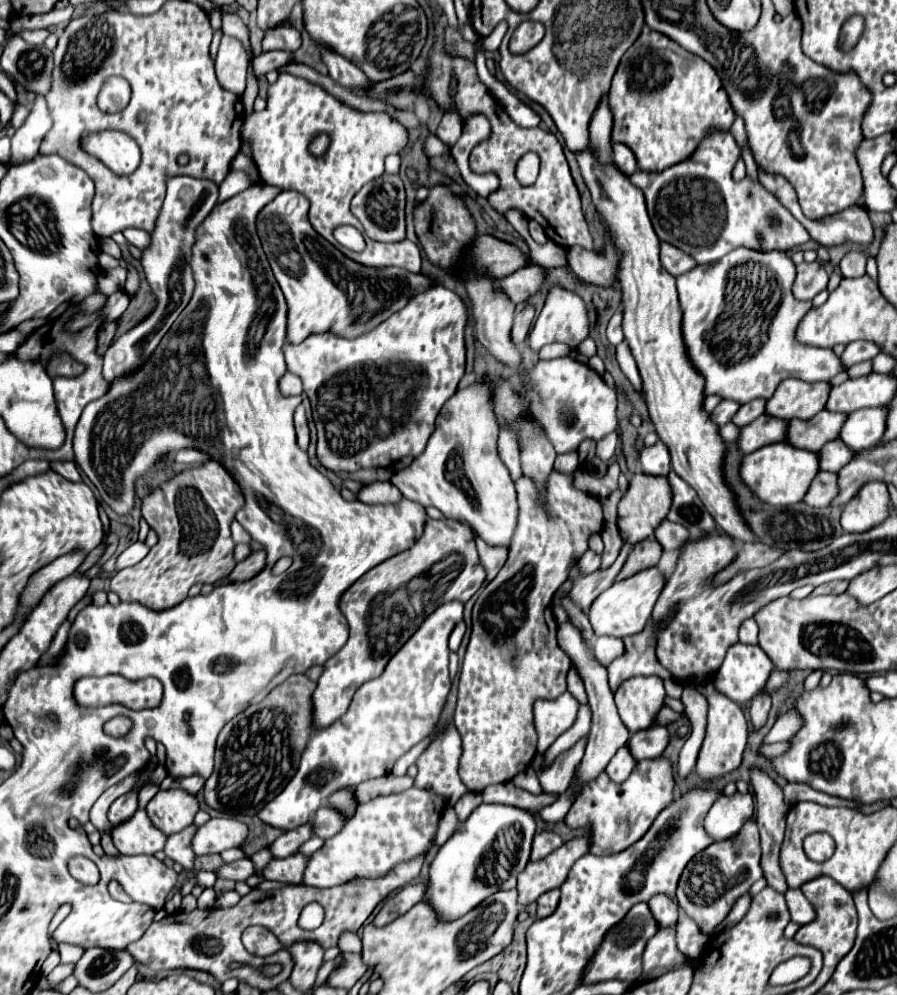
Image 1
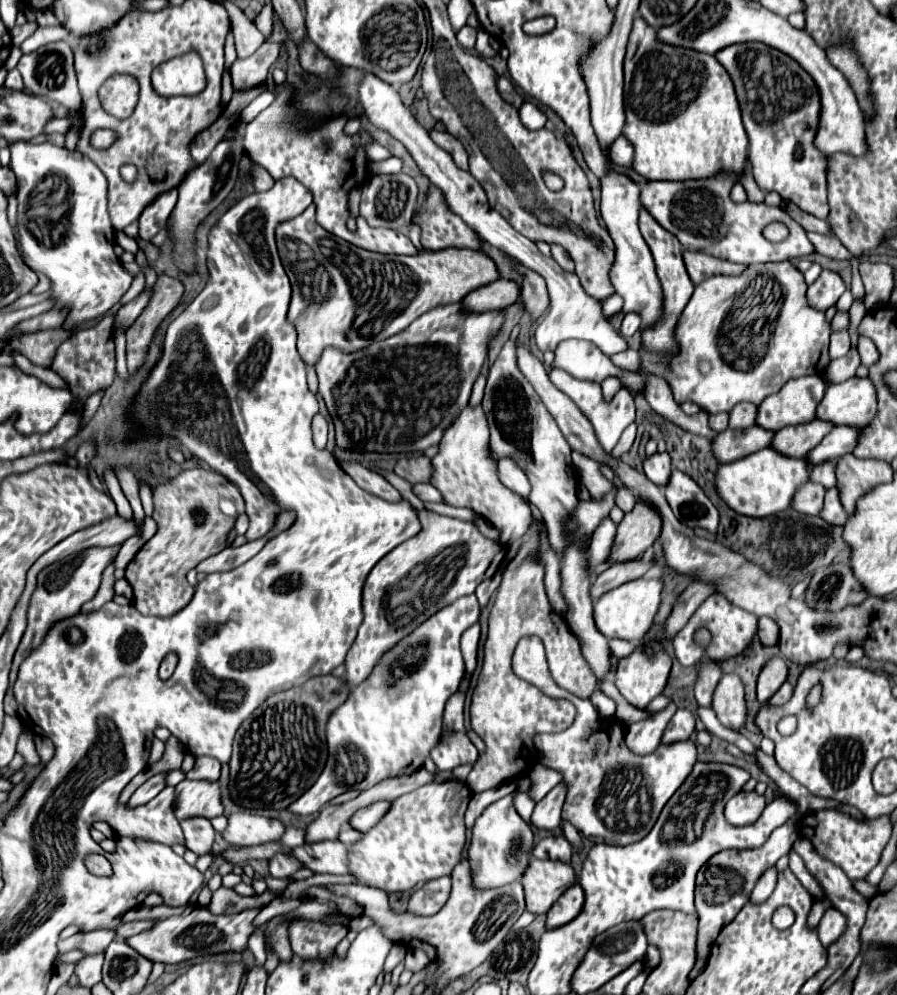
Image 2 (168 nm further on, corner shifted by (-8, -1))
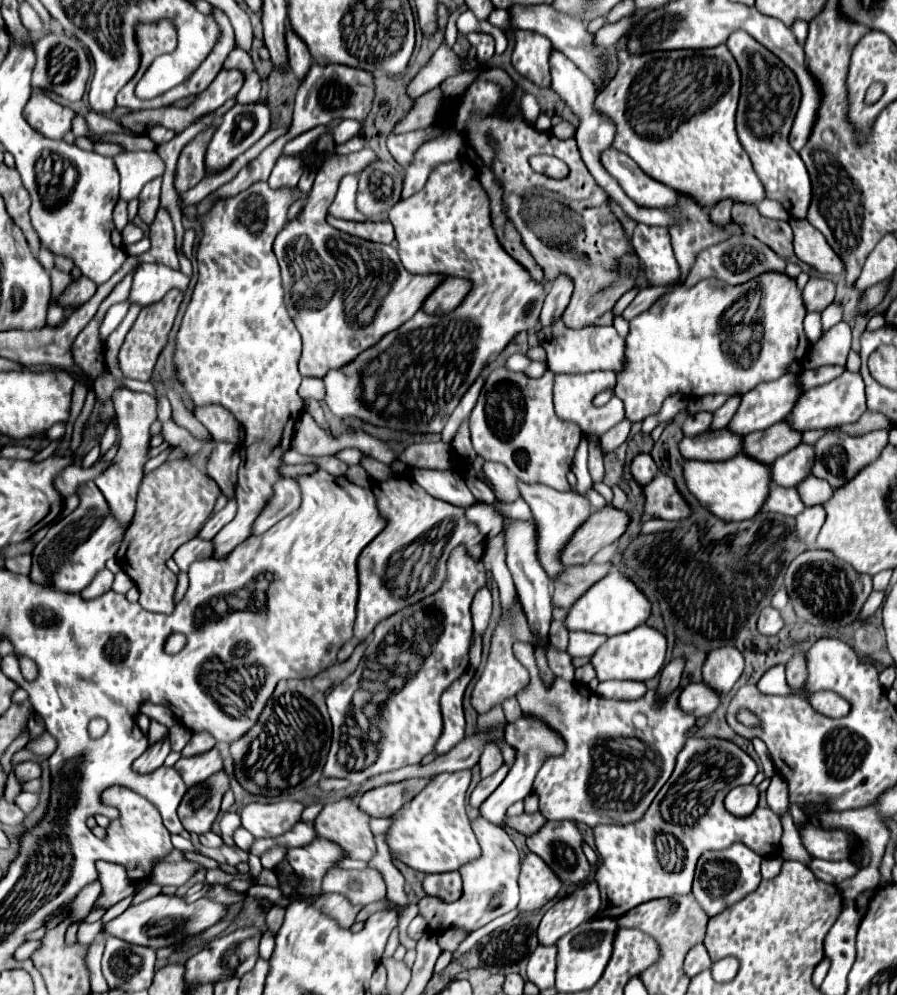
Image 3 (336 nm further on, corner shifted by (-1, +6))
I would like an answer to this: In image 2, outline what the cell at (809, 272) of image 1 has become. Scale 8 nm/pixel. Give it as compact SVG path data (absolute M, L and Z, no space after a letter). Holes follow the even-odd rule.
M823 271L819 275L819 279L813 285L809 285L809 289L807 289L809 305L819 311L827 311L829 307L833 307L839 301L839 297L845 293L845 289L847 287L837 273Z

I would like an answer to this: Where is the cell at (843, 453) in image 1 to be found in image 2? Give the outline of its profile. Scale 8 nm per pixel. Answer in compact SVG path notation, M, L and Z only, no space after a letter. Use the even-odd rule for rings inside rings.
M833 461L823 463L821 467L813 467L813 471L809 473L809 481L811 483L821 483L825 489L835 487L837 479L833 479Z

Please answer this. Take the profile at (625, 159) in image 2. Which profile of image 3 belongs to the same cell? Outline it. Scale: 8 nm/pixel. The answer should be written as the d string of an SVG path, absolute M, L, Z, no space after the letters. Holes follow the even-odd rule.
M552 50L552 58L550 58L550 68L552 68L552 90L556 94L560 94L560 98L566 102L566 106L574 112L574 116L578 118L578 130L576 130L576 142L578 142L578 150L582 154L582 160L584 164L588 166L591 175L599 186L601 186L609 195L609 197L618 202L622 206L622 210L636 222L644 222L644 224L652 224L652 226L668 226L672 220L662 212L662 210L656 210L656 208L642 208L642 206L636 206L634 202L625 194L620 188L618 183L601 164L600 152L610 148L612 142L614 142L614 122L608 118L608 116L602 116L602 112L598 112L594 108L594 100L596 100L596 90L592 86L592 82L576 68L574 62L570 62L564 54Z

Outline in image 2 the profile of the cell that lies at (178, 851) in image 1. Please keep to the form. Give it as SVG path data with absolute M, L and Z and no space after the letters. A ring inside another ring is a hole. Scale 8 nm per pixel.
M189 817L181 821L181 829L185 833L185 847L195 851L197 855L205 855L211 851L215 841L215 829L207 817Z

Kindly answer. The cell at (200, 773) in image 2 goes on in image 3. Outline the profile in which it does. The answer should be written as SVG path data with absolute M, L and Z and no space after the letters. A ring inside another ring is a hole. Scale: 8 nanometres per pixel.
M194 732L186 748L182 750L182 756L200 756L202 752L210 752L210 748L216 746L216 740L208 732Z

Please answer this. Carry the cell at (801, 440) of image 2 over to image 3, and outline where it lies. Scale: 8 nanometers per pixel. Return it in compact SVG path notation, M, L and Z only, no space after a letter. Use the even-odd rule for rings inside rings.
M778 422L762 432L744 436L744 452L764 464L772 464L778 456L786 454L802 442L802 434L790 428L788 422Z

